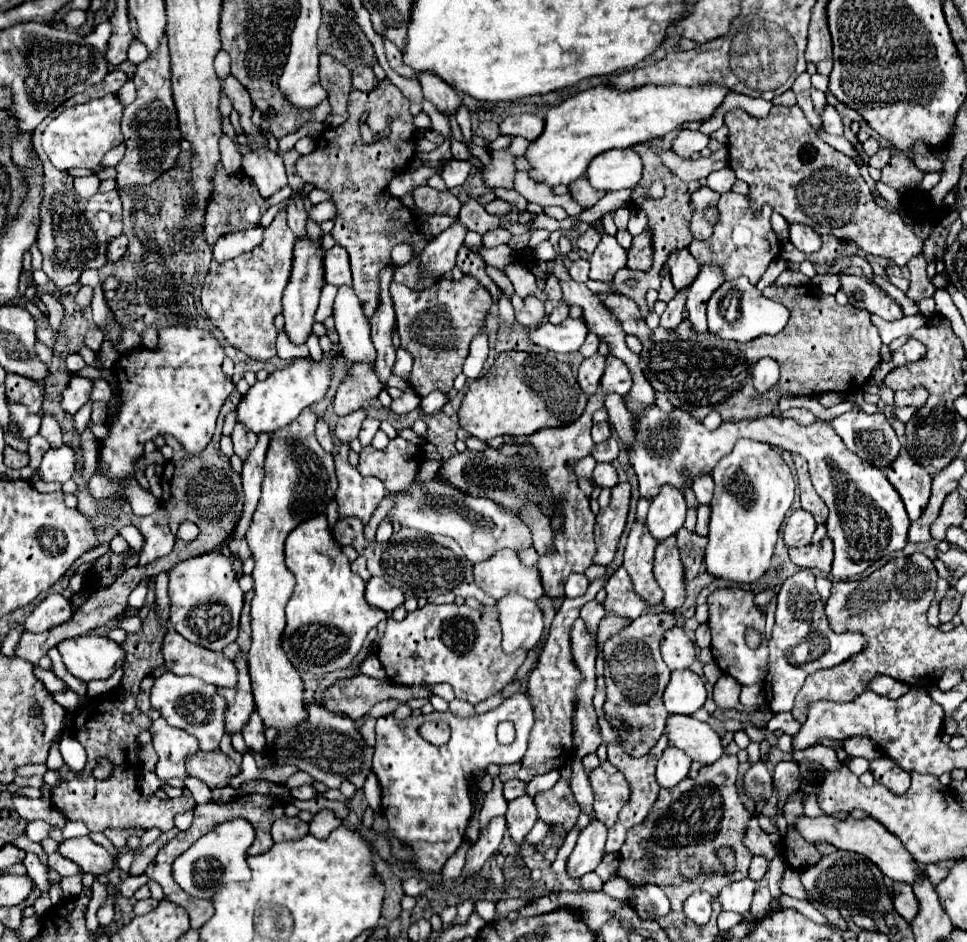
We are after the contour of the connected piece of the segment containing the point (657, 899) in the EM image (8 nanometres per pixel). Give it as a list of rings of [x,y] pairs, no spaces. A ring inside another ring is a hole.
[[[613,876],[603,884],[603,890],[609,896],[629,904],[641,920],[657,920],[669,912],[669,900],[655,884],[635,886],[623,876]]]

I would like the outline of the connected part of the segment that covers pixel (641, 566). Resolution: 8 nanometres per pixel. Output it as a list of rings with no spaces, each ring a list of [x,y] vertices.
[[[635,520],[629,532],[629,540],[625,546],[623,566],[633,578],[635,592],[647,600],[647,604],[661,602],[661,588],[653,578],[653,552],[657,548],[657,540],[651,536],[645,522]]]

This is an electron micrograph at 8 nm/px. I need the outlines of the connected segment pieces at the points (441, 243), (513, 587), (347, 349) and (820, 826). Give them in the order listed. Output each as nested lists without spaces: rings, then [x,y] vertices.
[[[457,218],[445,232],[435,236],[423,250],[421,250],[421,262],[427,272],[435,272],[439,276],[449,276],[459,248],[463,246],[463,238],[467,234],[467,228]]]
[[[509,548],[499,550],[487,560],[473,564],[473,578],[475,584],[493,598],[521,594],[529,600],[537,600],[545,594],[537,568],[523,566],[517,554]]]
[[[341,286],[333,304],[335,330],[339,334],[341,354],[353,364],[375,366],[377,352],[369,336],[369,322],[361,316],[361,302],[351,286]]]
[[[799,816],[795,822],[795,830],[805,836],[805,840],[817,844],[817,842],[827,842],[833,844],[839,850],[849,850],[849,852],[857,852],[865,858],[869,858],[873,864],[877,864],[881,868],[881,872],[893,880],[907,880],[913,882],[917,878],[917,870],[913,868],[915,860],[909,856],[909,852],[905,852],[901,840],[897,840],[897,836],[893,836],[883,824],[879,824],[873,818],[863,818],[863,820],[855,820],[851,816],[847,816],[845,820],[837,820],[833,816],[817,816],[817,818],[809,818],[809,816]]]

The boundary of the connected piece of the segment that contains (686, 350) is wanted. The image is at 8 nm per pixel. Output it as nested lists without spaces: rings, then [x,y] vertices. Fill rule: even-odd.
[[[807,284],[807,286],[767,286],[763,292],[765,292],[765,296],[781,296],[783,298],[783,306],[791,314],[789,322],[787,322],[787,328],[783,328],[775,336],[759,336],[759,338],[755,338],[751,342],[745,342],[745,344],[717,338],[709,330],[707,332],[693,332],[691,322],[687,318],[675,330],[665,330],[665,328],[651,330],[645,324],[645,320],[641,318],[639,306],[629,296],[599,294],[599,298],[605,300],[605,304],[609,304],[609,308],[613,308],[613,312],[617,312],[617,318],[621,320],[623,330],[641,340],[641,344],[643,344],[643,352],[639,354],[641,356],[641,368],[643,368],[645,378],[653,386],[653,390],[667,394],[669,402],[675,408],[681,408],[681,410],[689,412],[699,422],[711,410],[717,410],[723,416],[725,422],[739,422],[739,420],[773,416],[773,410],[775,410],[781,396],[787,396],[787,394],[793,394],[793,396],[821,396],[821,394],[831,392],[831,390],[851,392],[851,390],[861,388],[867,382],[873,366],[877,362],[881,362],[881,354],[879,354],[881,338],[879,338],[877,326],[869,320],[869,312],[855,310],[853,306],[839,306],[833,296],[823,294],[819,290],[819,286],[815,286],[815,284]],[[763,356],[771,356],[779,362],[781,380],[775,388],[757,396],[757,392],[753,392],[749,372],[751,372],[751,364],[755,364]]]

